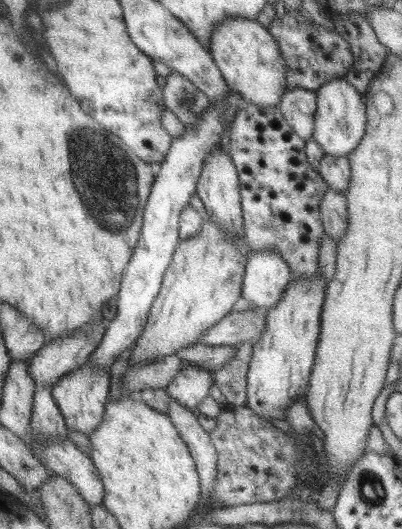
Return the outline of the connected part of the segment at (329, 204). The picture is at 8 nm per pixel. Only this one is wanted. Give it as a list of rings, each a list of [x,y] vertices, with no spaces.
[[[326,188],[320,201],[323,232],[335,242],[345,236],[347,225],[346,199],[343,191]]]

